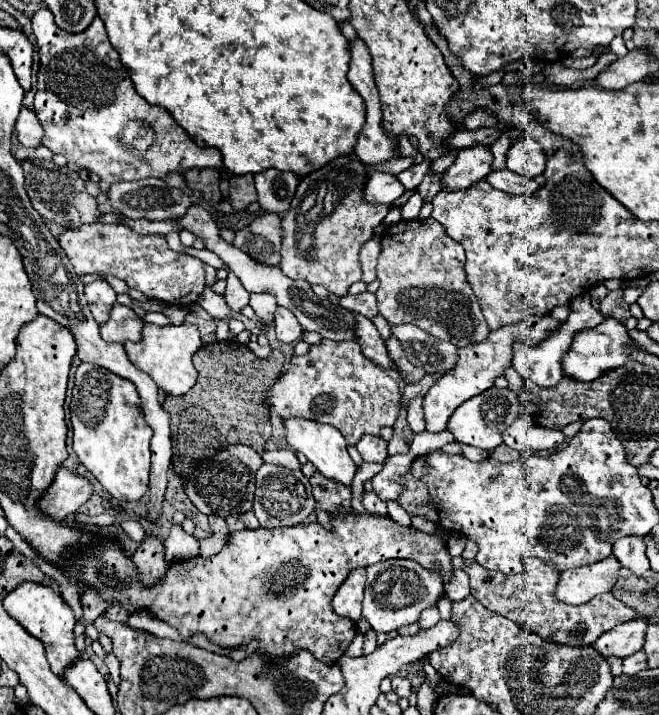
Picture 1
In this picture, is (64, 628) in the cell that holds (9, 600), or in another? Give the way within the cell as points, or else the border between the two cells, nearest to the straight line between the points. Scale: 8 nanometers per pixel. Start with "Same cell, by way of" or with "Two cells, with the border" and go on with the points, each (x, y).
Same cell, by way of (51, 619)

